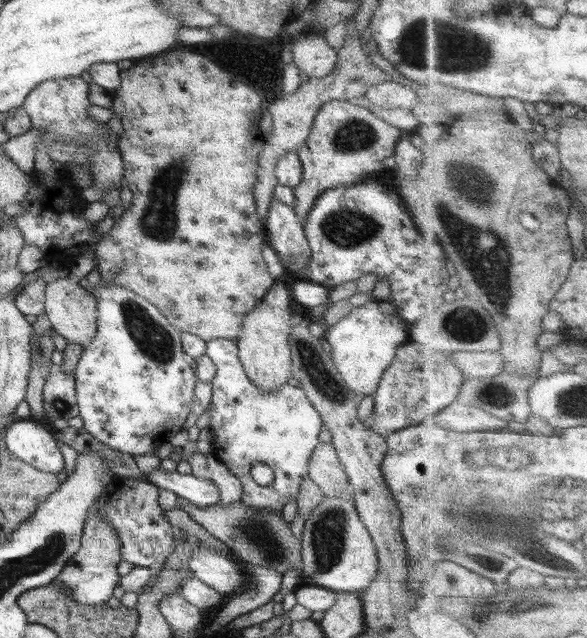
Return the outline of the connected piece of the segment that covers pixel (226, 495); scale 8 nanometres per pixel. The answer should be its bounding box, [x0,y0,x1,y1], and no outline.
[207,454,242,505]

